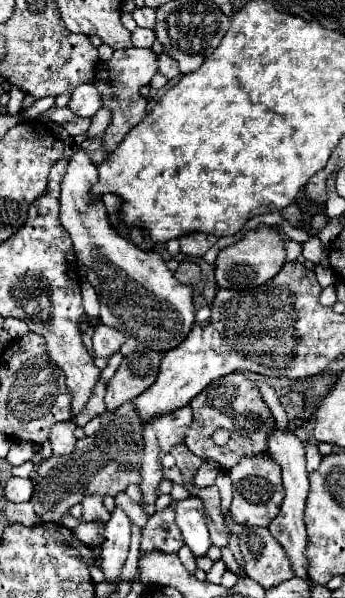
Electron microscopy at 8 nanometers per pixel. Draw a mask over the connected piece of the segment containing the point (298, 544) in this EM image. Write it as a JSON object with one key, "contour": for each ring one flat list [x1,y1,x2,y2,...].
{"contour":[[275,430,269,436,269,456,281,466,283,470,283,486,285,486,285,500,281,506,281,512,273,522,269,524,269,532,277,542,285,548,285,552,291,558,291,564,295,568,295,574,299,578,307,578,307,558,305,558,305,546,307,546,307,534,305,534,305,524,303,524,303,512,305,512,305,500,309,494,309,480,307,480,307,470,305,470,305,448,301,440,293,432,281,432]]}

